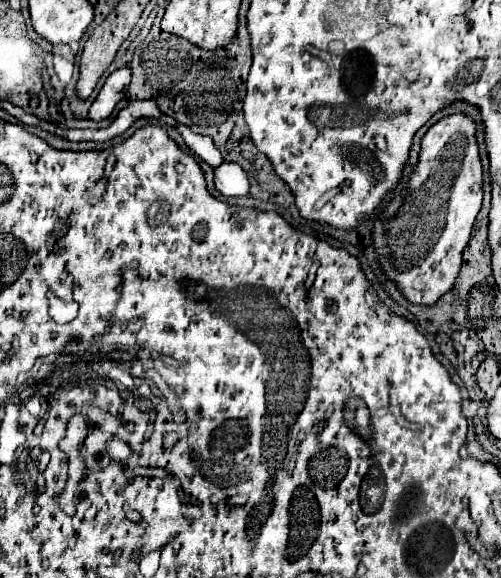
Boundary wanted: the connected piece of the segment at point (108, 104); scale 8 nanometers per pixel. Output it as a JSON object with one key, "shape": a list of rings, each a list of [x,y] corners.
{"shape":[[[120,68],[116,72],[112,72],[106,78],[106,82],[104,82],[100,94],[96,96],[94,104],[90,106],[88,118],[94,120],[94,122],[100,122],[100,120],[108,118],[112,114],[114,106],[126,96],[128,84],[130,84],[130,70],[128,68]]]}

